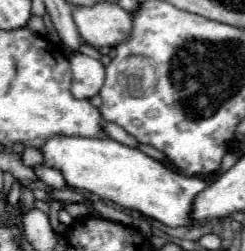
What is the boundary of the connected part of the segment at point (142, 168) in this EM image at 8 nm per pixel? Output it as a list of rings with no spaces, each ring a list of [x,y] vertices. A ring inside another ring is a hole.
[[[51,137],[43,143],[41,153],[43,165],[59,169],[69,187],[89,191],[105,201],[139,211],[169,227],[191,225],[191,203],[195,195],[207,187],[201,177],[185,177],[143,151],[105,137]]]

